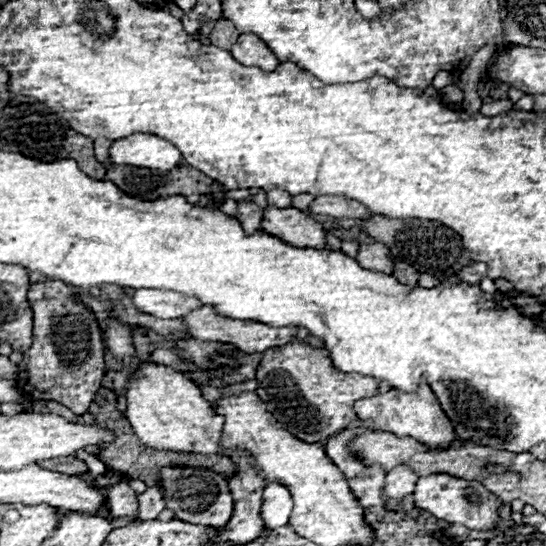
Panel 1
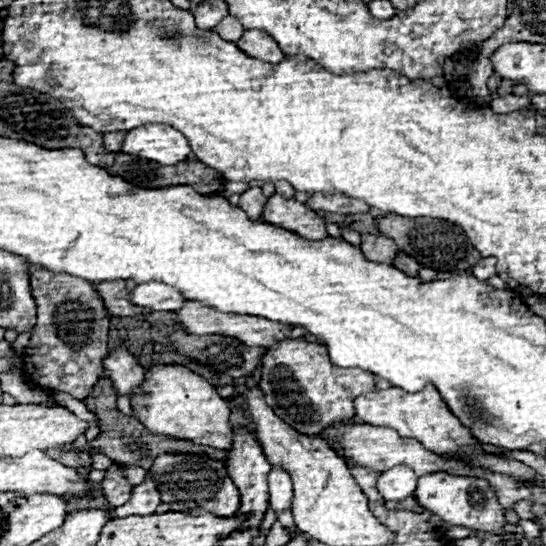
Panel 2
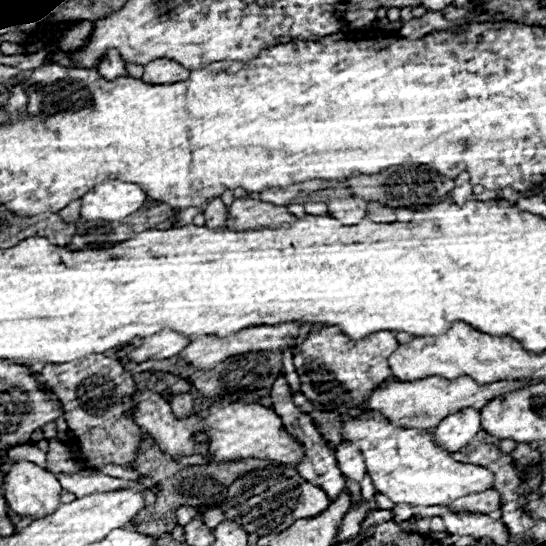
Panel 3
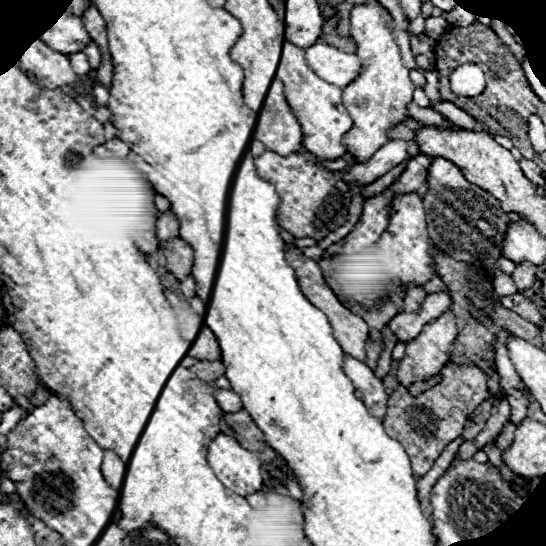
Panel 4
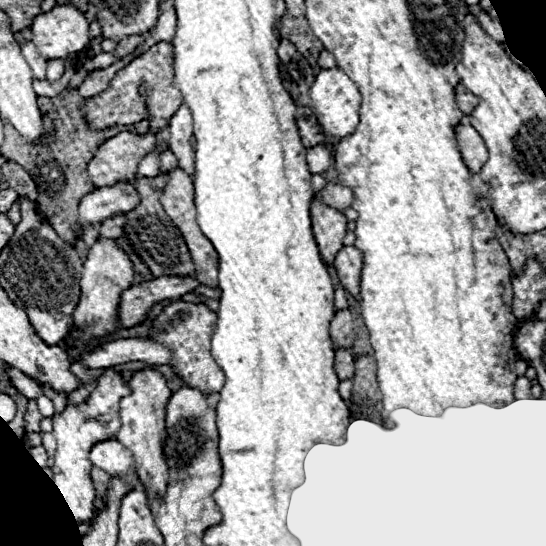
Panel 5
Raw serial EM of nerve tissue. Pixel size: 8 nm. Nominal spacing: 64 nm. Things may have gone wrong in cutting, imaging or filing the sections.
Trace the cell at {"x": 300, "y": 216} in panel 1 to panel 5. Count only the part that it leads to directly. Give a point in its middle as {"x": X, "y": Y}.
{"x": 329, "y": 226}

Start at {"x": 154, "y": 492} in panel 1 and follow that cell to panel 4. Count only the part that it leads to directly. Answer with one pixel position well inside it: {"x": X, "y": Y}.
{"x": 524, "y": 242}

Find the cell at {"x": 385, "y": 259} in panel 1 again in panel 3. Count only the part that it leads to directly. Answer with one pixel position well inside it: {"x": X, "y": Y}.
{"x": 352, "y": 210}

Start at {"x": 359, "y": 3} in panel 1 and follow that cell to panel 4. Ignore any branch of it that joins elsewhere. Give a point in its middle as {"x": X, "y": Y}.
{"x": 1, "y": 399}

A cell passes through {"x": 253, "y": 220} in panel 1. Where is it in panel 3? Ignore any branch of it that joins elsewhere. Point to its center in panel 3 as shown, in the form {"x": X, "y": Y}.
{"x": 216, "y": 215}

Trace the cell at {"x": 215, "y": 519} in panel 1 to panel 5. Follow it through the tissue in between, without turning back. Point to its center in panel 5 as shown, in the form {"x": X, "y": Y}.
{"x": 39, "y": 273}

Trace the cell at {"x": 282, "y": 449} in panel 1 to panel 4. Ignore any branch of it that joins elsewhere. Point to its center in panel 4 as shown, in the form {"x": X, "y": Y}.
{"x": 376, "y": 99}

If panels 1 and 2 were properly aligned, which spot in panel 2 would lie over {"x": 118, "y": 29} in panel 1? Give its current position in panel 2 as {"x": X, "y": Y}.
{"x": 128, "y": 21}

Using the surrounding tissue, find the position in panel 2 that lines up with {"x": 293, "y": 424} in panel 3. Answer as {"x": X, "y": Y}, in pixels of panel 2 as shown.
{"x": 240, "y": 420}

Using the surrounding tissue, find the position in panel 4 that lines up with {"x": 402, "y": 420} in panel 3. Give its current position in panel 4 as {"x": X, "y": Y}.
{"x": 338, "y": 117}

